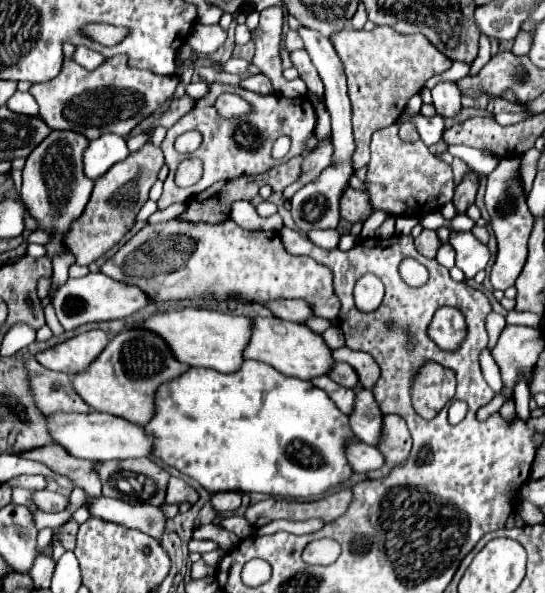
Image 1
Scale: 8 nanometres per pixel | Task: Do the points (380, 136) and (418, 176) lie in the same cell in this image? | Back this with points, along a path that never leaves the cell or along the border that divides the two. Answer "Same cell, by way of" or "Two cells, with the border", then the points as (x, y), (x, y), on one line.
Same cell, by way of (396, 161)

